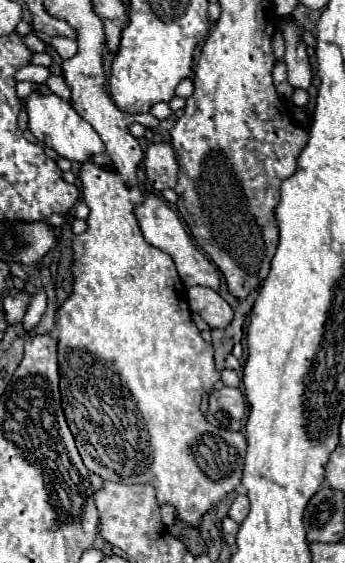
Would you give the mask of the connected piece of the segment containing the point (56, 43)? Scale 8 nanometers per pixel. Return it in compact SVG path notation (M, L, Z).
M33 30L33 34L37 38L41 38L45 44L49 44L61 58L71 58L77 52L77 42L73 38L67 38L67 36L47 36L47 34L37 32L37 30Z

